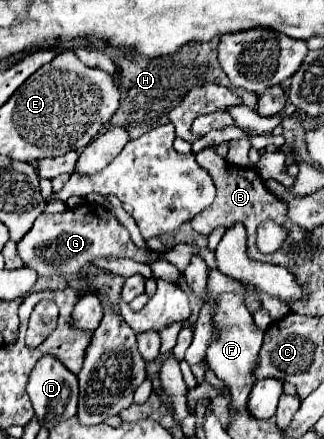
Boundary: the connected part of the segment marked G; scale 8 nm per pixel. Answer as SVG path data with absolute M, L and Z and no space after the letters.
M81 204L73 210L65 210L61 214L41 214L33 228L19 240L17 244L19 256L25 266L37 270L41 276L55 274L77 274L85 264L99 256L119 256L131 258L135 262L151 264L163 258L165 250L143 250L137 248L125 230L125 226L117 220L111 210L105 210L101 204Z

